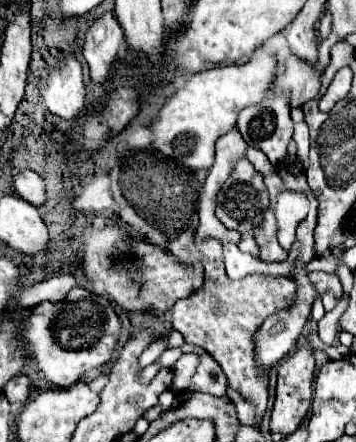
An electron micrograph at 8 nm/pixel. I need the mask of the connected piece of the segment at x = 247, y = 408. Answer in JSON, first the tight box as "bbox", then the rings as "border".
{"bbox":[226,387,255,426],"border":[[[230,387],[227,388],[226,394],[236,406],[239,422],[242,425],[252,426],[255,417],[255,407],[245,401],[237,391]]]}

